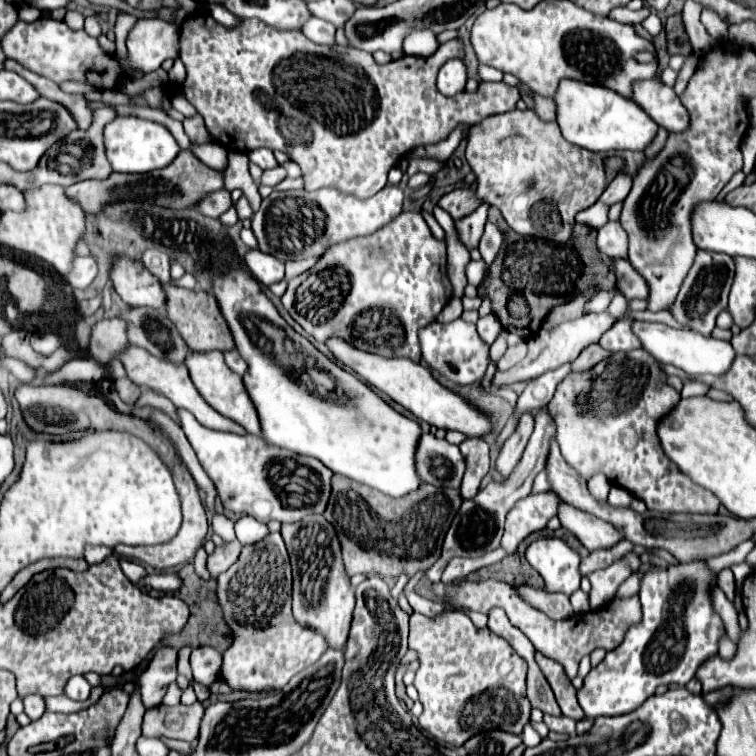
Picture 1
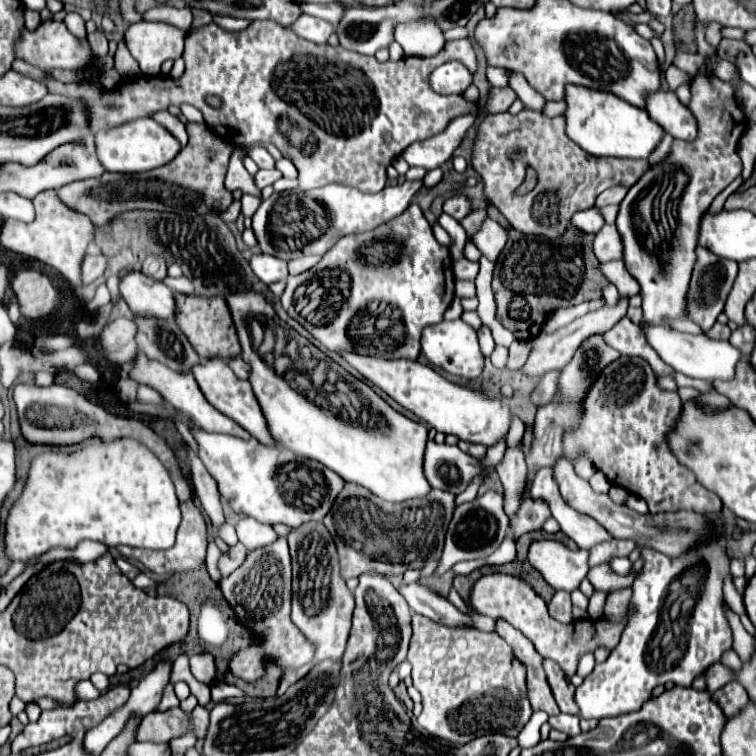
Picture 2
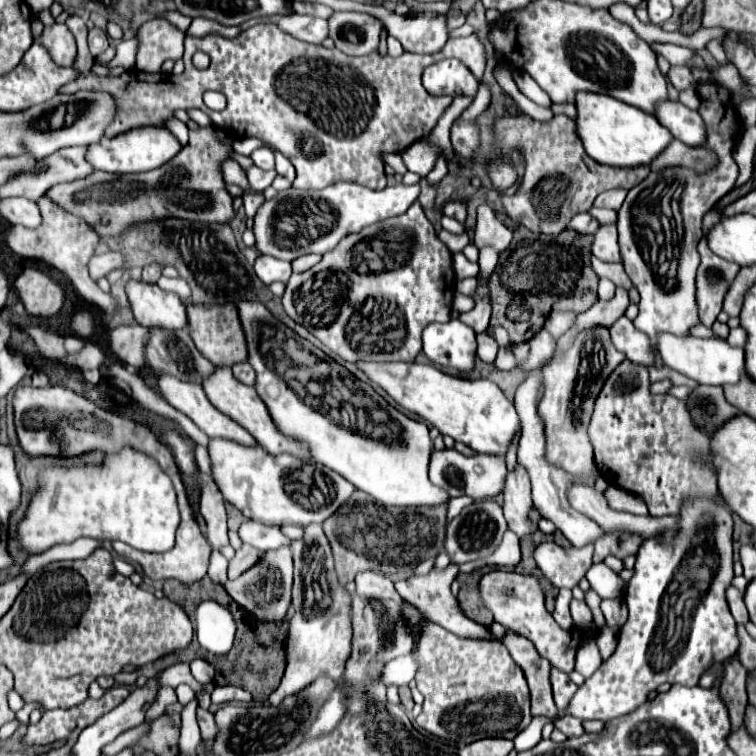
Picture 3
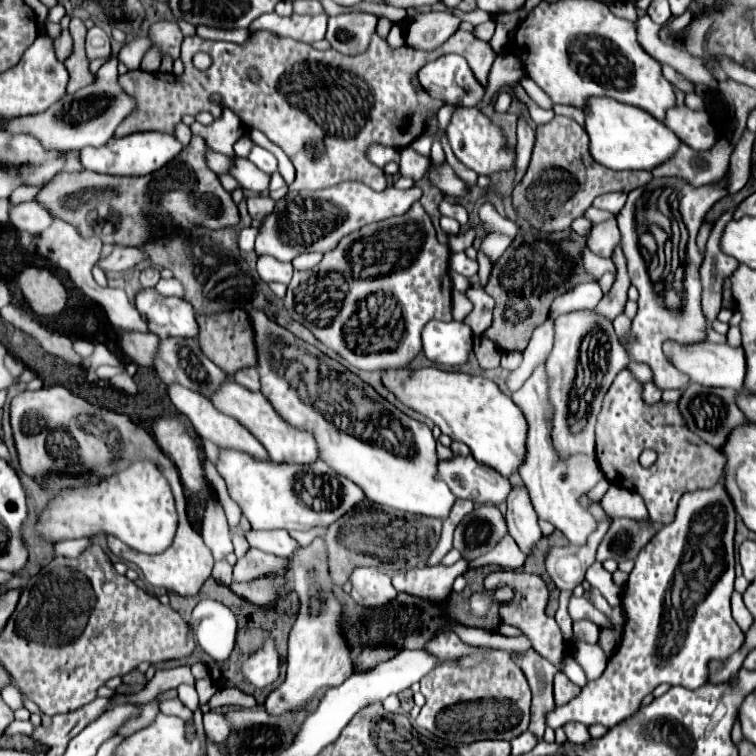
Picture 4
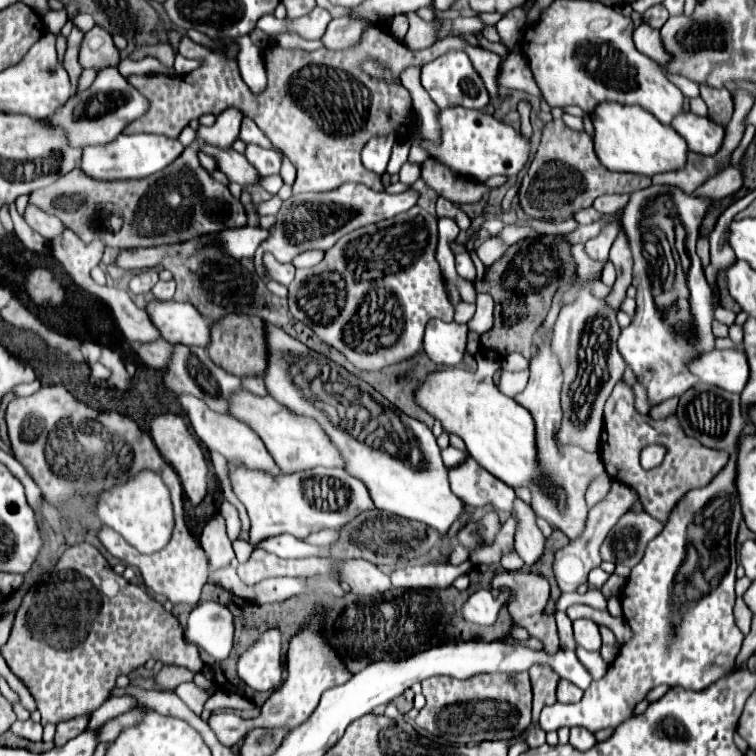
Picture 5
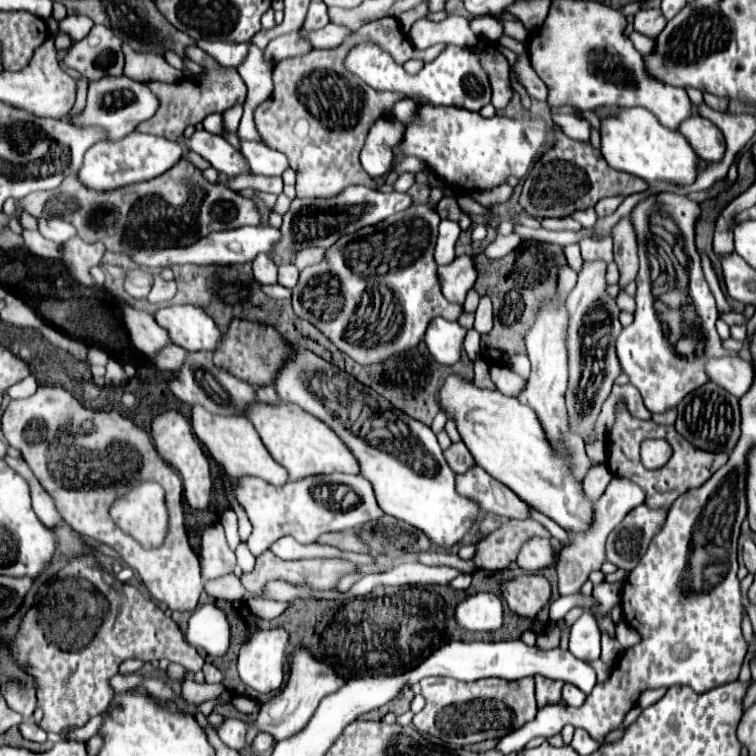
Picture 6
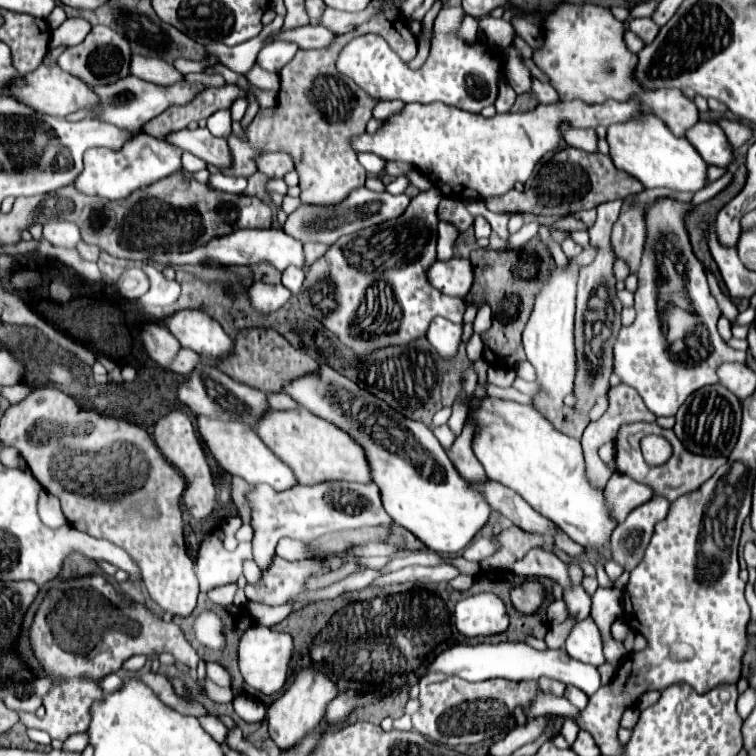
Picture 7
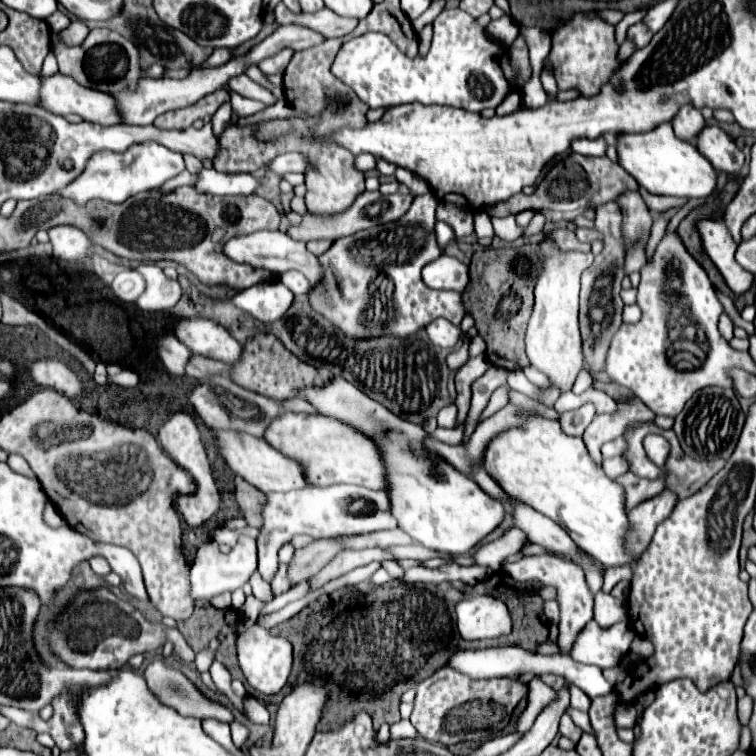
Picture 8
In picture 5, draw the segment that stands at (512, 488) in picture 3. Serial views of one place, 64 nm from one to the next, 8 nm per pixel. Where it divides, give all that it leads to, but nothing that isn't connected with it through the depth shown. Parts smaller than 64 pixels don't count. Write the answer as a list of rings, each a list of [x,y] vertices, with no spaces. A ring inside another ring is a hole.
[[[516,500],[516,518],[518,518],[518,530],[516,530],[516,552],[524,560],[526,566],[536,564],[544,556],[544,544],[546,538],[536,526],[536,514],[530,506],[526,506],[522,500]]]

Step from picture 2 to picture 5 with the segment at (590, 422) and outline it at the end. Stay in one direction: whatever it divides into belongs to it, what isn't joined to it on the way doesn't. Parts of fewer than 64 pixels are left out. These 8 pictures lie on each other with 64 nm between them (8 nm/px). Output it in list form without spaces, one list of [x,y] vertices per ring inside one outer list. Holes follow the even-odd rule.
[[[618,382],[604,406],[604,428],[602,428],[602,440],[600,440],[600,454],[604,458],[604,466],[610,478],[636,488],[646,512],[654,516],[656,520],[666,522],[670,510],[680,500],[680,496],[684,496],[692,488],[706,486],[726,466],[728,454],[706,448],[698,444],[698,440],[686,436],[676,416],[666,418],[666,420],[652,420],[650,416],[640,416],[634,410],[632,400],[634,400],[632,388]],[[648,444],[664,444],[668,450],[664,456],[664,462],[652,470],[644,470],[642,466],[638,466],[640,450]]]

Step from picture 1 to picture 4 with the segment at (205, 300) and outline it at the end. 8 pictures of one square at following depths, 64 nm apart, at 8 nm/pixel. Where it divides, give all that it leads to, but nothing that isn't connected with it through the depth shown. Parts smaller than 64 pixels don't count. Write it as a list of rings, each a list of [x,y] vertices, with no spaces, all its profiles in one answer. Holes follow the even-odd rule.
[[[232,310],[214,316],[198,316],[198,322],[200,322],[200,336],[198,336],[200,348],[218,368],[234,376],[242,368],[258,366],[254,330],[250,326],[250,316],[244,310]]]

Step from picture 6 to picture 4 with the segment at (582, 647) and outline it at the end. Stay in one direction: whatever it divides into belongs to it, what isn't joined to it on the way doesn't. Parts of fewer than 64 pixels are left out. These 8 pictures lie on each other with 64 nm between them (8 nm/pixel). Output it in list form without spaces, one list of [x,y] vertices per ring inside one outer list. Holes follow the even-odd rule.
[[[576,620],[574,622],[574,634],[576,634],[576,640],[580,640],[580,642],[598,644],[600,628],[590,620]]]

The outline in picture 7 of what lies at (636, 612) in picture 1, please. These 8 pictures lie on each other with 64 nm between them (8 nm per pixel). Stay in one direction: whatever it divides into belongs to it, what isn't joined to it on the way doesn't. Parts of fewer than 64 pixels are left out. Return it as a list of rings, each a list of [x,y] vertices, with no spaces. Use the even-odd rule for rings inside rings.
[[[526,582],[520,588],[514,588],[510,592],[510,598],[512,598],[514,606],[520,612],[530,614],[530,612],[534,612],[540,606],[540,602],[542,602],[542,590],[544,588],[542,588],[540,582]]]

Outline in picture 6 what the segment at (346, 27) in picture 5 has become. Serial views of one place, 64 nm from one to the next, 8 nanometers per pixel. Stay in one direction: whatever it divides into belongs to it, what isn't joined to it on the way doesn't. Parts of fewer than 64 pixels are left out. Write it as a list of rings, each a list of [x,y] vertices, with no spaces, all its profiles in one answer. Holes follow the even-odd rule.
[[[328,24],[328,26],[320,28],[318,32],[302,32],[300,30],[300,34],[306,42],[310,42],[312,48],[336,48],[350,34],[350,30],[344,28],[344,26]]]

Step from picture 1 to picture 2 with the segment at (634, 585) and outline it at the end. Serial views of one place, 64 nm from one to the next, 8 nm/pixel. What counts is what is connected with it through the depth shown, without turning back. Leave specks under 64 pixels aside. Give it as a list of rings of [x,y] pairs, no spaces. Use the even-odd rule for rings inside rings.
[[[630,588],[624,590],[616,590],[606,598],[606,606],[604,606],[604,614],[610,622],[622,622],[626,618],[628,612],[628,602],[630,602]]]

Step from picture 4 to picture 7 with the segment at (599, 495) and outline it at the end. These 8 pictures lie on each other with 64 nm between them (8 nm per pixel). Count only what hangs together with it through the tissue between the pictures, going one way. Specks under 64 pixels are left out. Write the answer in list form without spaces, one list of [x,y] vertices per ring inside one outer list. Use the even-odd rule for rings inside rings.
[[[626,384],[614,386],[614,388],[608,392],[608,396],[610,396],[610,406],[608,406],[608,410],[604,412],[604,416],[598,418],[598,420],[594,420],[594,422],[590,422],[588,428],[586,428],[584,434],[582,434],[582,448],[584,448],[584,454],[586,454],[586,468],[588,468],[588,474],[594,476],[594,482],[598,482],[598,484],[606,484],[606,480],[612,476],[610,470],[606,468],[606,464],[600,462],[600,458],[598,458],[598,448],[600,448],[602,444],[606,444],[606,442],[610,442],[610,440],[616,440],[618,430],[620,430],[620,426],[624,426],[624,424],[632,424],[632,422],[654,422],[654,420],[656,420],[656,416],[654,416],[654,414],[646,408],[646,404],[642,402],[640,394],[638,394],[634,388],[628,388]]]

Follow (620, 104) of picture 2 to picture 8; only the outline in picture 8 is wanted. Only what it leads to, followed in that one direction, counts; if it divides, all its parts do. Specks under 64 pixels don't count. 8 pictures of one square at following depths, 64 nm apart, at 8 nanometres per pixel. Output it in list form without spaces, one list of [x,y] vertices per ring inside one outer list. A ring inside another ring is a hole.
[[[660,124],[654,130],[642,134],[620,134],[618,140],[620,140],[618,144],[620,166],[628,174],[632,174],[636,182],[644,186],[650,194],[678,196],[686,200],[694,200],[694,198],[706,200],[716,194],[718,172],[698,152],[694,144],[676,138],[672,124]]]

